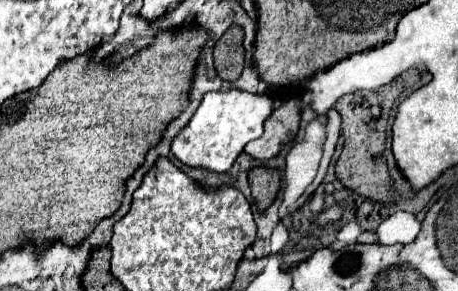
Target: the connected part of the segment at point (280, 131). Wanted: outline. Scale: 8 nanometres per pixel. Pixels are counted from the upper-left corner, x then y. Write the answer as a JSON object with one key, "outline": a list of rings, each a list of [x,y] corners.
{"outline":[[[297,98],[283,102],[265,120],[263,136],[249,142],[249,146],[245,146],[245,152],[257,160],[269,160],[277,156],[279,150],[295,138],[299,130],[299,116],[301,116],[301,102]]]}

